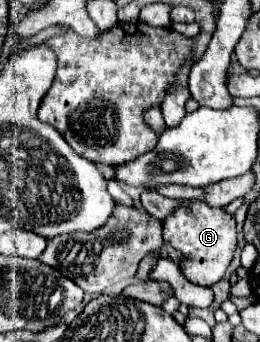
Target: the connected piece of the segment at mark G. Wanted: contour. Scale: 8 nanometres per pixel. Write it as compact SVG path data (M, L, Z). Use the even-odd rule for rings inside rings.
M188 200L188 204L178 206L162 222L162 226L164 226L164 242L184 256L184 260L178 266L186 280L200 286L212 286L222 280L228 264L234 258L238 244L236 220L232 214L228 214L224 208L210 206L206 200Z

